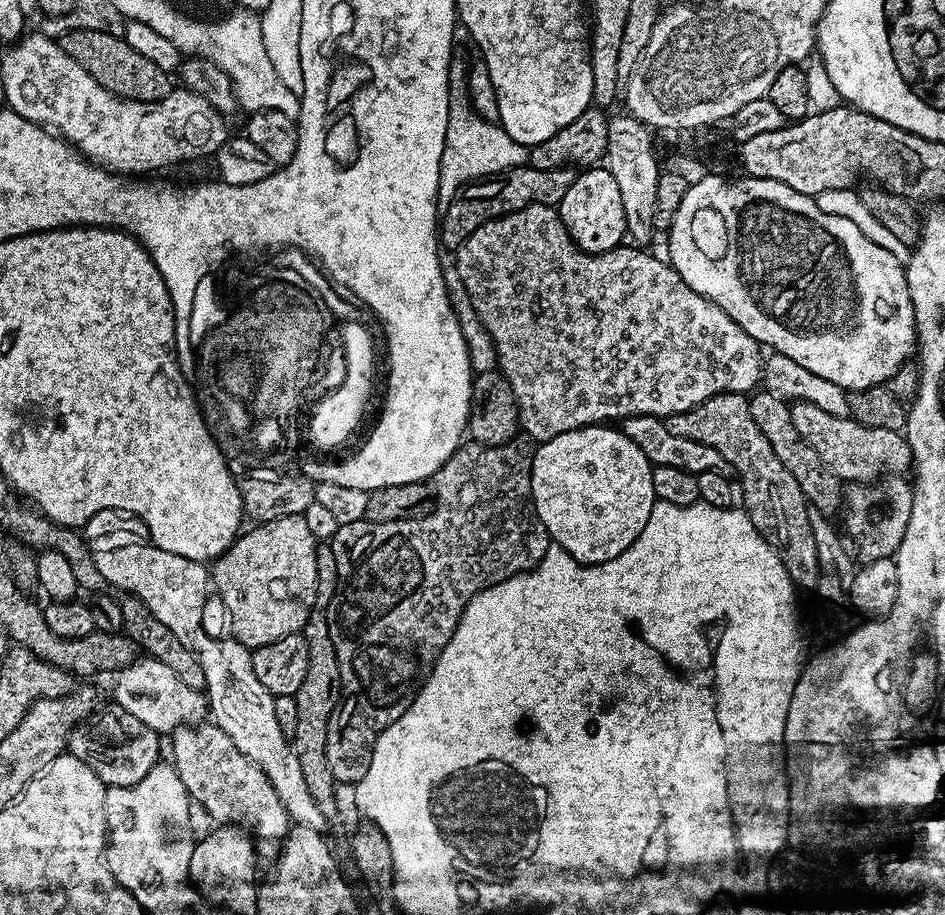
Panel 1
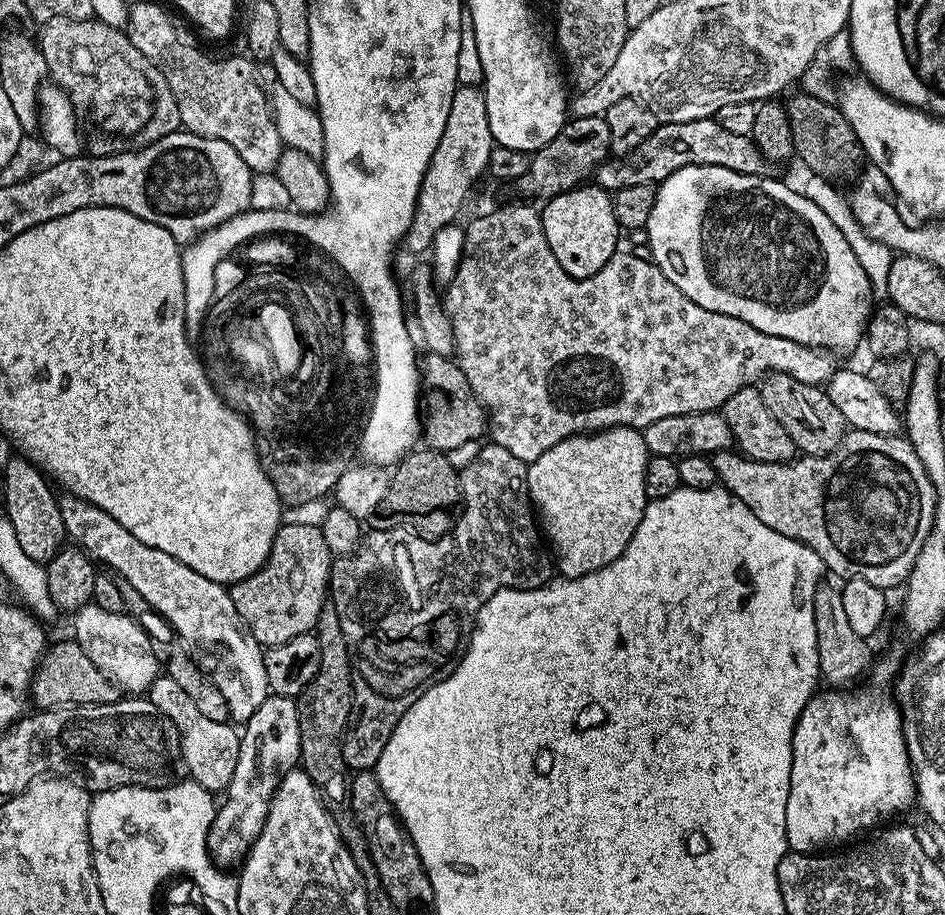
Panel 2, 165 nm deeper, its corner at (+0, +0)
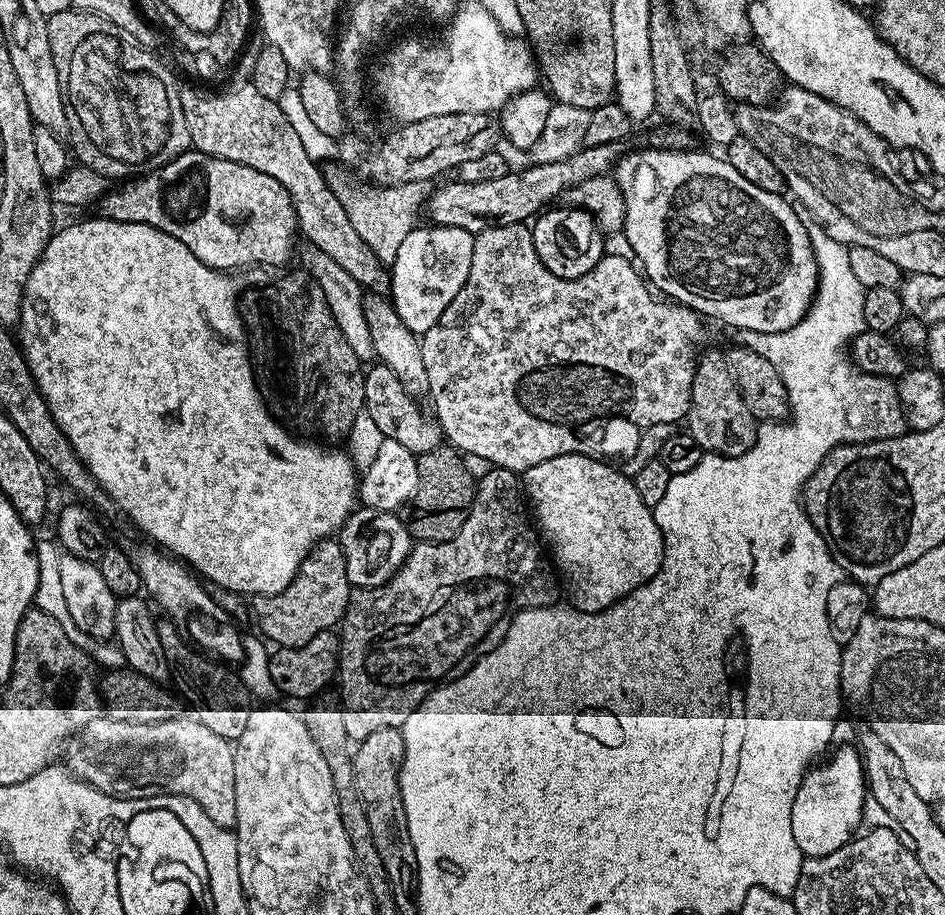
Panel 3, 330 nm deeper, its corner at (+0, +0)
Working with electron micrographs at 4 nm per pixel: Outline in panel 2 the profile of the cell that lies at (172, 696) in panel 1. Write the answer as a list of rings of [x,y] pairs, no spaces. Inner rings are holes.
[[[95,602],[87,604],[75,613],[74,620],[76,620],[74,639],[82,646],[82,650],[86,650],[90,662],[94,662],[94,666],[98,666],[98,670],[102,670],[115,681],[125,693],[147,693],[157,676],[161,675],[162,660],[160,664],[159,658],[156,657],[157,649],[139,622],[124,612],[110,614],[110,610],[102,610],[102,606],[98,606]]]

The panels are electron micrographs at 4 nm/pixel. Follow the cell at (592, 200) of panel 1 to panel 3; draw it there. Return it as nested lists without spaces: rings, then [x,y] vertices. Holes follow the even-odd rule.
[[[549,207],[535,217],[531,225],[534,250],[538,250],[538,258],[546,266],[546,270],[550,270],[550,274],[563,280],[573,280],[594,270],[600,257],[605,255],[606,236],[588,212],[583,212],[580,208],[556,207]]]

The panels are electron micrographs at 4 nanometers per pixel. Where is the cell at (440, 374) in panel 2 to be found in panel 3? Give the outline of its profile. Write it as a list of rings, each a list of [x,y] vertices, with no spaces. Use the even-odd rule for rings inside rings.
[[[378,362],[370,367],[364,377],[364,409],[370,413],[384,438],[401,443],[406,450],[416,455],[429,453],[430,450],[438,448],[444,439],[443,432],[435,419],[426,418],[421,414],[417,406],[419,403],[407,394],[397,375],[388,366]]]

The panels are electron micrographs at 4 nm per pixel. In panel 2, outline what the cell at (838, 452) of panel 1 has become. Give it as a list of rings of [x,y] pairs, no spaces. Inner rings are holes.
[[[770,372],[759,385],[762,402],[766,402],[766,410],[782,422],[782,430],[790,434],[797,449],[805,456],[825,456],[838,446],[844,436],[846,425],[842,418],[842,410],[830,402],[827,391],[815,384],[803,384],[798,378],[790,378],[785,372]]]

